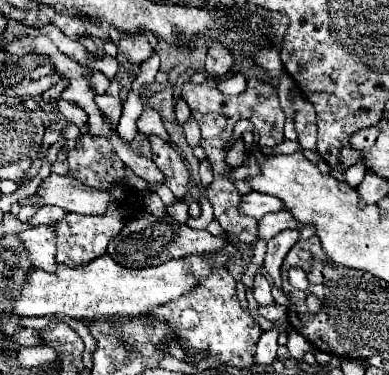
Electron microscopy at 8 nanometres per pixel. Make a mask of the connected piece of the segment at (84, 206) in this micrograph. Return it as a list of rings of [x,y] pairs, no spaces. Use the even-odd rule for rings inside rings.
[[[49,174],[37,188],[35,196],[21,198],[21,206],[59,206],[67,212],[75,214],[103,214],[107,210],[107,202],[111,200],[109,192],[91,190],[69,176]]]

